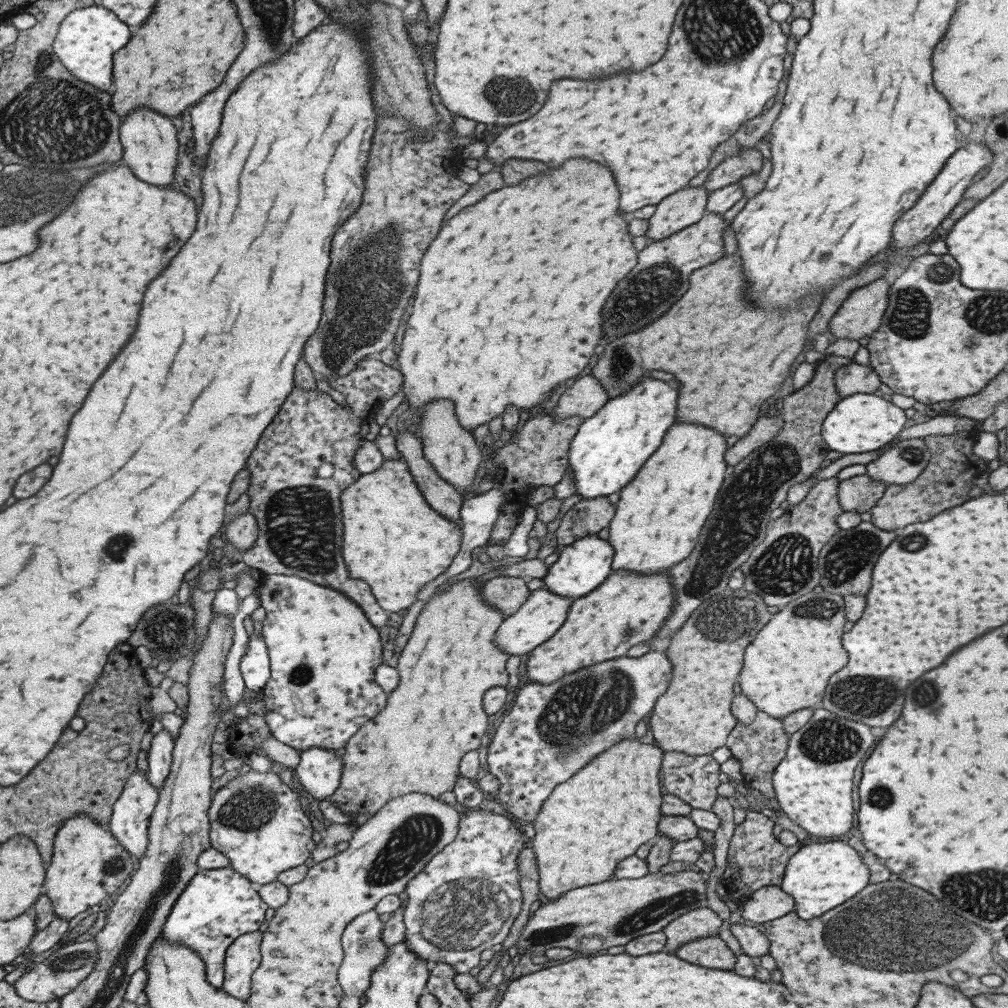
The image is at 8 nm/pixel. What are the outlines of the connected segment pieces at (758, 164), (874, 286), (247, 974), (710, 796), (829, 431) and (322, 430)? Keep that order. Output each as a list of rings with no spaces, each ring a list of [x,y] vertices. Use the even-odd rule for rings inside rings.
[[[754,147],[742,149],[738,154],[726,157],[720,162],[708,175],[703,186],[711,193],[742,181],[745,176],[750,176],[762,168],[763,159],[762,153]]]
[[[880,278],[853,290],[830,320],[829,330],[836,338],[859,340],[876,332],[888,308],[890,284]]]
[[[263,932],[240,935],[228,947],[225,956],[223,986],[234,998],[245,1000],[252,994],[251,976],[261,963]]]
[[[666,752],[662,756],[661,766],[664,778],[662,782],[670,794],[684,801],[692,809],[711,811],[719,796],[717,788],[721,783],[718,779],[721,766],[711,755],[688,756],[680,752]]]
[[[858,393],[841,398],[824,419],[821,435],[829,450],[845,454],[872,452],[888,445],[906,426],[904,409],[889,399]]]
[[[378,355],[365,356],[356,366],[346,376],[337,376],[328,381],[330,388],[345,396],[348,407],[338,405],[330,395],[319,390],[306,391],[295,387],[290,398],[280,407],[276,418],[272,419],[270,426],[264,431],[264,436],[260,436],[260,442],[248,458],[246,466],[251,472],[247,490],[250,496],[248,511],[255,515],[259,533],[252,548],[243,553],[243,560],[246,566],[257,568],[265,575],[299,576],[316,584],[340,590],[364,610],[364,614],[374,626],[386,628],[390,613],[376,604],[370,586],[364,584],[364,580],[350,578],[348,568],[342,560],[343,516],[340,495],[361,475],[353,463],[353,456],[362,440],[360,422],[374,420],[376,411],[383,403],[400,391],[402,374],[396,367],[382,363]]]

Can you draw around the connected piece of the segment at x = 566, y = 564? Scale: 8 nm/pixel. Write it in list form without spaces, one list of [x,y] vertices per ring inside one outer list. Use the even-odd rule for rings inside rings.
[[[584,535],[572,544],[566,545],[559,554],[558,560],[549,566],[548,574],[543,578],[545,586],[555,595],[580,598],[591,593],[608,578],[613,571],[614,547],[600,539],[598,535]]]

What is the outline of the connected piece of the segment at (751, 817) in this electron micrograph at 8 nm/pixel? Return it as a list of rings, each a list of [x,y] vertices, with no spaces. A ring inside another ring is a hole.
[[[757,811],[748,812],[741,824],[735,825],[731,839],[727,861],[736,865],[739,869],[739,877],[729,881],[728,892],[732,900],[747,900],[749,896],[763,886],[779,886],[783,881],[788,860],[801,847],[798,843],[793,846],[785,846],[774,837],[774,824],[768,816]]]

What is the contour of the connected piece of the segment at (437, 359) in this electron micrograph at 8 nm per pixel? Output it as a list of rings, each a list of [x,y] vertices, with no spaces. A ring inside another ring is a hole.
[[[566,160],[564,168],[550,168],[538,176],[530,176],[522,180],[516,186],[500,188],[498,192],[492,192],[484,196],[484,200],[472,204],[464,210],[460,210],[454,218],[442,226],[436,240],[426,250],[422,264],[420,264],[420,282],[416,288],[416,300],[412,306],[412,314],[406,322],[406,338],[402,340],[400,350],[400,372],[404,374],[404,394],[410,400],[410,406],[415,408],[415,416],[421,421],[422,406],[428,404],[434,398],[448,398],[456,404],[456,416],[460,424],[470,430],[480,424],[486,424],[492,420],[492,416],[502,416],[504,408],[508,404],[530,410],[538,406],[542,400],[548,398],[548,392],[560,385],[560,382],[577,378],[578,374],[588,366],[592,358],[592,350],[602,338],[602,306],[608,298],[608,294],[616,288],[616,282],[620,282],[638,262],[638,251],[632,242],[632,236],[628,232],[628,222],[618,212],[618,190],[612,172],[604,168],[602,164],[592,164],[592,160]]]

